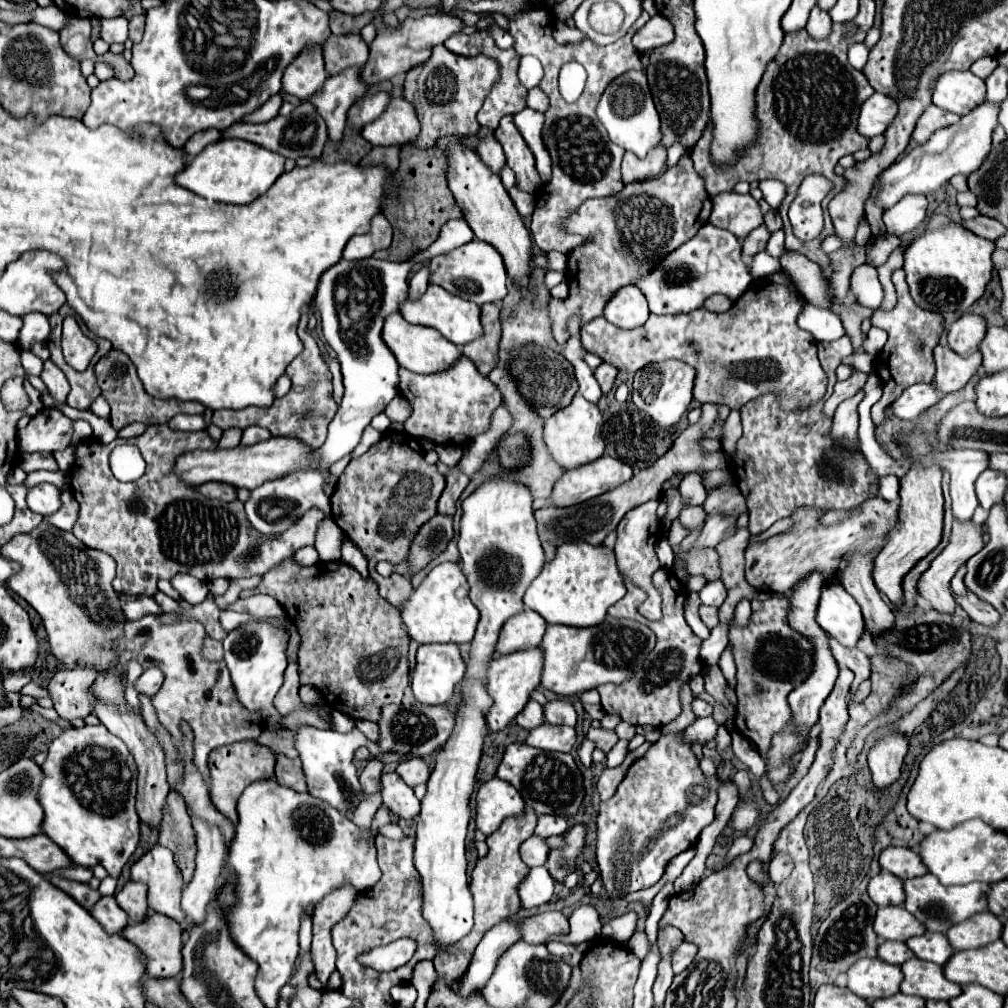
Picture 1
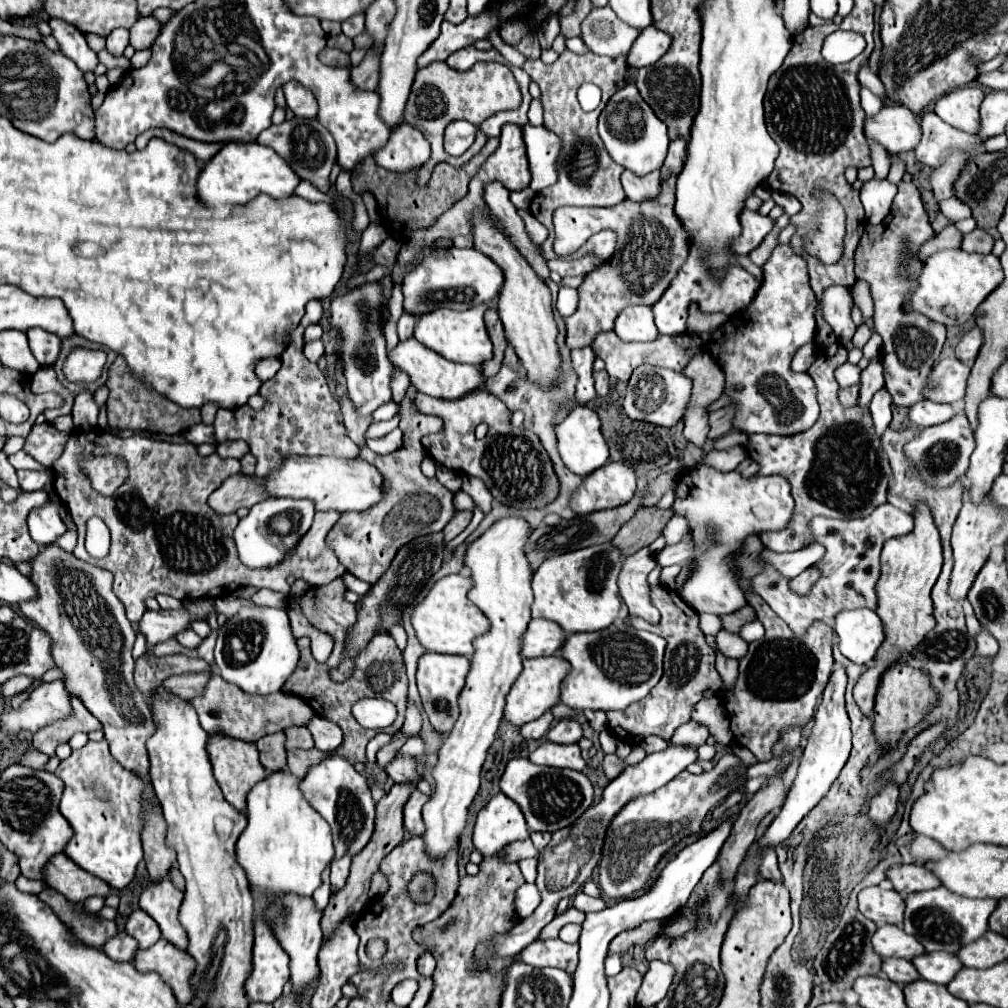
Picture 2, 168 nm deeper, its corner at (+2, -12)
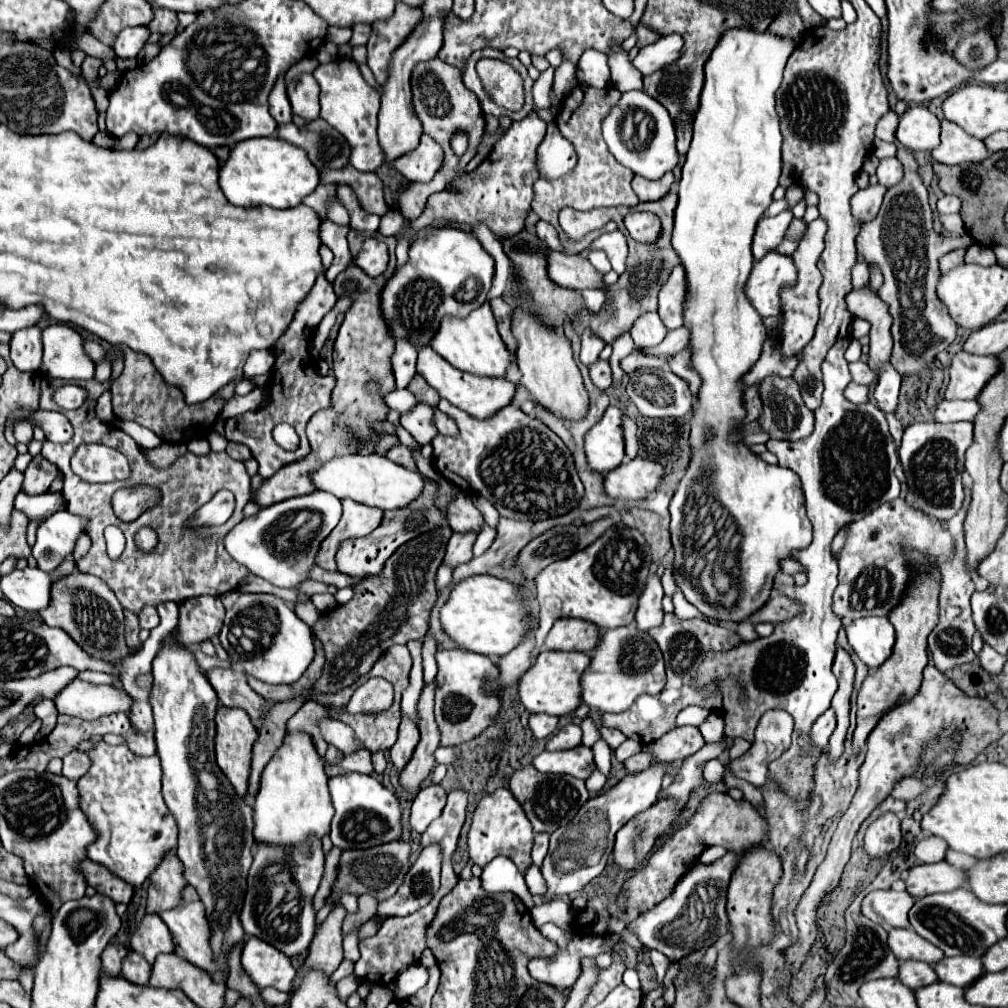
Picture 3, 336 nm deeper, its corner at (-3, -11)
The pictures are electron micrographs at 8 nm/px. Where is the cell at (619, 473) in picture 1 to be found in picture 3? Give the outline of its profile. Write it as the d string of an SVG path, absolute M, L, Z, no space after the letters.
M635 458L605 476L605 490L617 500L641 500L657 490L665 476L659 462L647 458Z

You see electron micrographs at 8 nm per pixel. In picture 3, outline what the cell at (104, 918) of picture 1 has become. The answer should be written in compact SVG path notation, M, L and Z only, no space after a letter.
M129 950L129 956L123 960L121 976L125 980L129 980L131 984L147 986L149 984L149 976L151 976L151 966L149 966L149 962L141 954Z

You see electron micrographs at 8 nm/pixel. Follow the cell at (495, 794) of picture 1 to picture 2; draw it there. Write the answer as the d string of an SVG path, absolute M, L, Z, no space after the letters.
M498 793L478 813L474 825L474 847L484 857L490 857L508 843L526 839L528 835L530 831L526 829L526 819L518 805L514 805L504 793Z

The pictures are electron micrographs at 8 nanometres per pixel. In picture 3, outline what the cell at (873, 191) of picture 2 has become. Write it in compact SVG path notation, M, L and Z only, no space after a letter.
M885 158L885 160L881 160L879 166L877 166L877 178L879 178L879 182L883 186L887 184L887 188L895 186L903 178L903 166L901 166L901 162L897 162L897 158Z

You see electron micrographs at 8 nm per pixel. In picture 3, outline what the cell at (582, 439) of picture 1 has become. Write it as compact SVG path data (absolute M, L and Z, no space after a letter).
M609 406L603 420L597 422L585 436L585 452L589 466L597 472L615 470L625 458L623 412Z

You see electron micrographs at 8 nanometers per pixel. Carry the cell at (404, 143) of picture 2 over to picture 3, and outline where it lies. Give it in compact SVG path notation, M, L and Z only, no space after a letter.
M423 134L419 146L413 152L397 158L393 166L409 182L431 182L439 172L439 166L443 166L443 150L431 136Z

